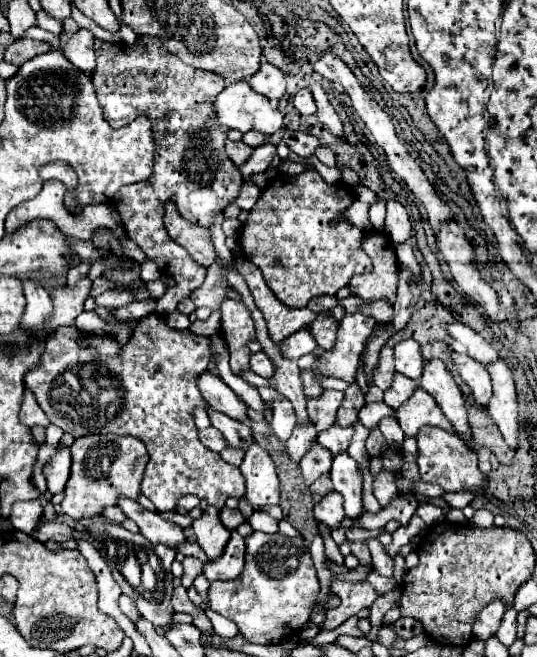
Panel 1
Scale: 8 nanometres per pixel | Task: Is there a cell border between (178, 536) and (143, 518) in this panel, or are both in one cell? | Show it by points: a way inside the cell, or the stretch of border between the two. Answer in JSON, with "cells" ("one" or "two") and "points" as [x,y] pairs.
{"cells":"one","points":[[162,526]]}

